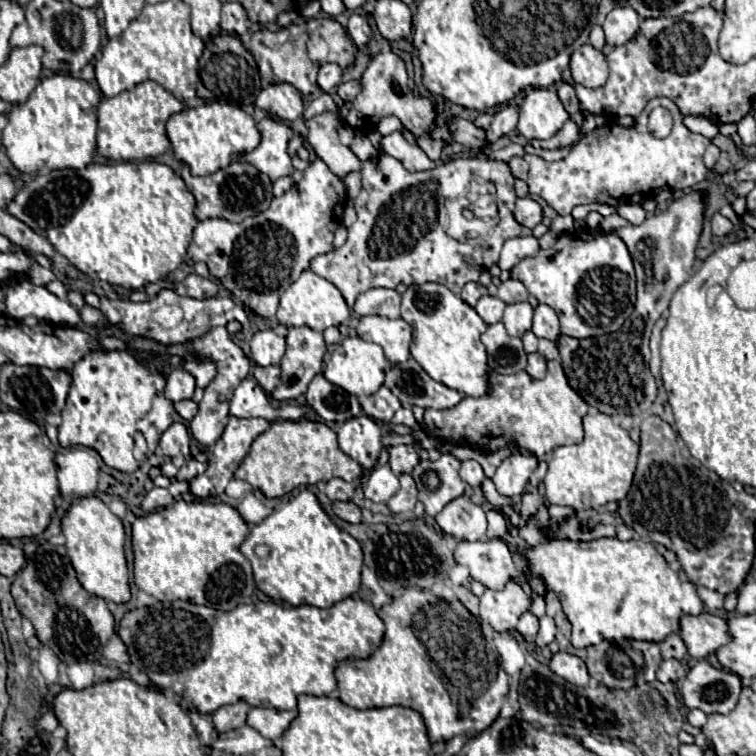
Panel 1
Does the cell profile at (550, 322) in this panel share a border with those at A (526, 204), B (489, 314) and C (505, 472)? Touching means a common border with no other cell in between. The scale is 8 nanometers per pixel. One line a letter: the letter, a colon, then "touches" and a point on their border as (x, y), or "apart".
A: apart
B: apart
C: apart

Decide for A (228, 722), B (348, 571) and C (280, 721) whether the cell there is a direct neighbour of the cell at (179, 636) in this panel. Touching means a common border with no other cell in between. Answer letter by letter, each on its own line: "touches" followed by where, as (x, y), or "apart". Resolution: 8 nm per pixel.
A: touches (230, 704)
B: touches (309, 604)
C: touches (273, 707)

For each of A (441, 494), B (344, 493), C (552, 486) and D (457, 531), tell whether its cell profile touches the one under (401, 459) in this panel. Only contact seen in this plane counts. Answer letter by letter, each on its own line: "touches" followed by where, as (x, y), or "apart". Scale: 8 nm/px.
A: touches (414, 466)
B: apart
C: apart
D: apart

